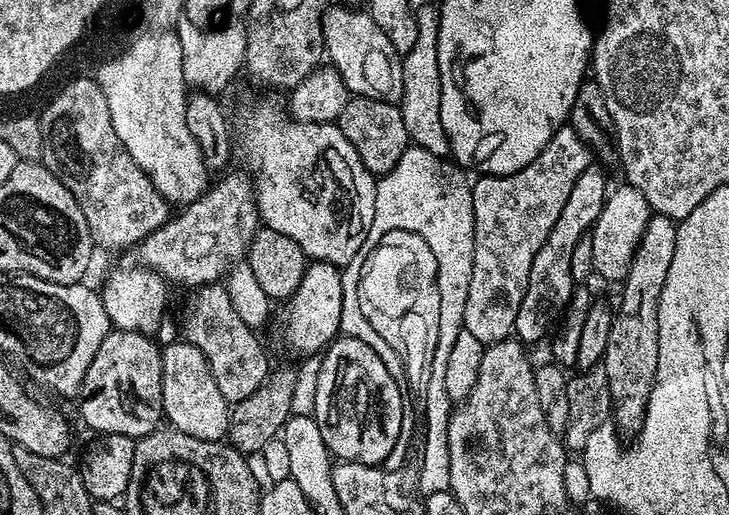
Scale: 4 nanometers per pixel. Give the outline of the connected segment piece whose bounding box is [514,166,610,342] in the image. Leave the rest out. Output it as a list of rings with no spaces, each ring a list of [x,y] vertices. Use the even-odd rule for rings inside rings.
[[[589,166],[582,170],[582,174],[578,174],[578,182],[574,182],[574,190],[570,190],[570,198],[566,198],[566,206],[562,206],[562,214],[558,214],[554,230],[550,230],[546,242],[542,242],[542,250],[534,254],[534,262],[530,266],[530,282],[518,310],[515,339],[523,342],[526,337],[532,336],[537,342],[543,341],[561,319],[574,289],[570,268],[574,246],[578,245],[580,238],[589,235],[610,191],[610,183],[603,171],[603,167]]]

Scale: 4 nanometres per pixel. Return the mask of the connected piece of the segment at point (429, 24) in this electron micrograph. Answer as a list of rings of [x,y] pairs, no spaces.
[[[435,7],[415,9],[418,38],[410,52],[402,56],[404,65],[398,68],[398,107],[402,122],[408,131],[408,139],[415,147],[430,150],[435,156],[449,155],[448,135],[442,126],[442,82],[438,74],[438,30],[440,14]]]

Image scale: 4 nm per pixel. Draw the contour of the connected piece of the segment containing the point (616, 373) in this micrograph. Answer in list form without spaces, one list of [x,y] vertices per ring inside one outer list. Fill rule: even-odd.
[[[653,214],[638,250],[632,259],[627,276],[622,281],[624,293],[620,296],[620,309],[615,309],[606,354],[602,361],[614,405],[614,423],[617,429],[639,430],[644,425],[648,399],[656,385],[658,370],[658,302],[666,282],[666,270],[674,258],[677,221],[668,216]]]

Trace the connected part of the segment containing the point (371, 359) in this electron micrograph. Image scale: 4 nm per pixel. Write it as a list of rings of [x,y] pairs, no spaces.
[[[341,335],[332,341],[323,353],[324,361],[320,364],[320,373],[316,376],[316,412],[314,419],[318,430],[322,430],[322,438],[326,442],[329,453],[337,461],[349,464],[383,465],[395,443],[398,442],[402,430],[403,402],[398,390],[398,382],[386,370],[382,358],[374,354],[366,342],[353,336]]]

